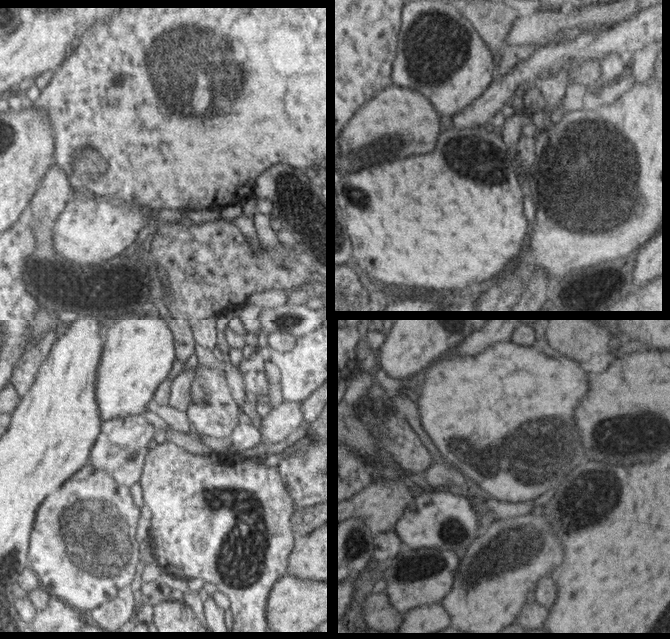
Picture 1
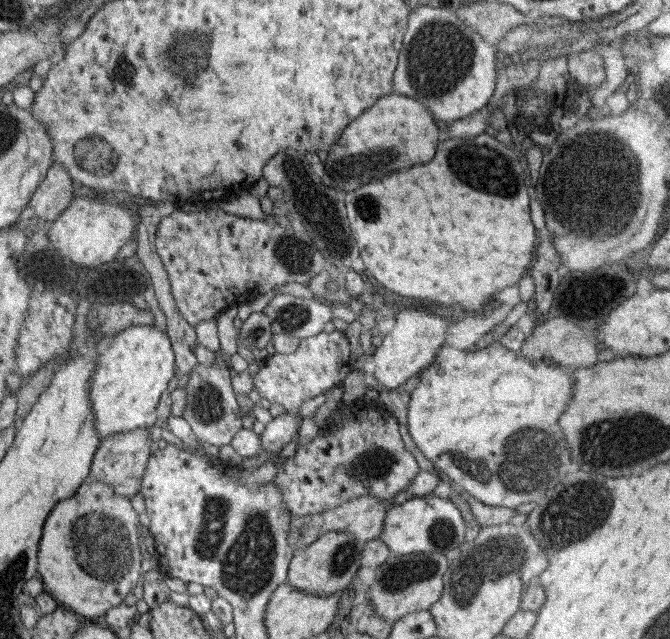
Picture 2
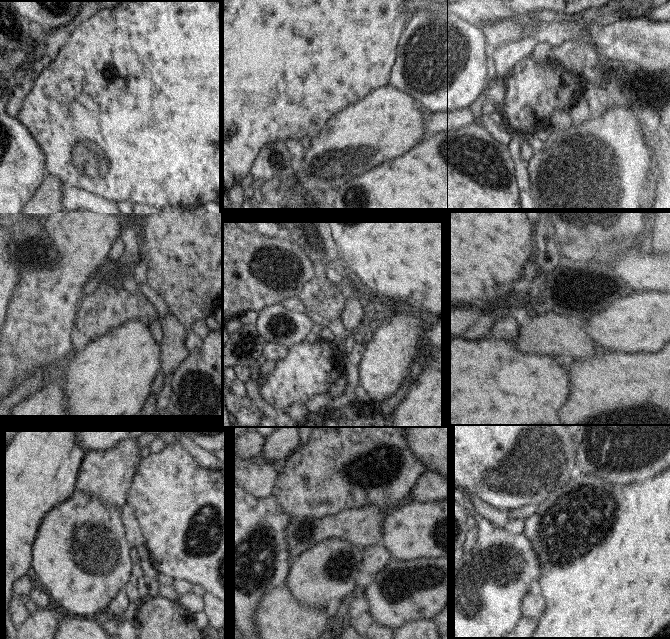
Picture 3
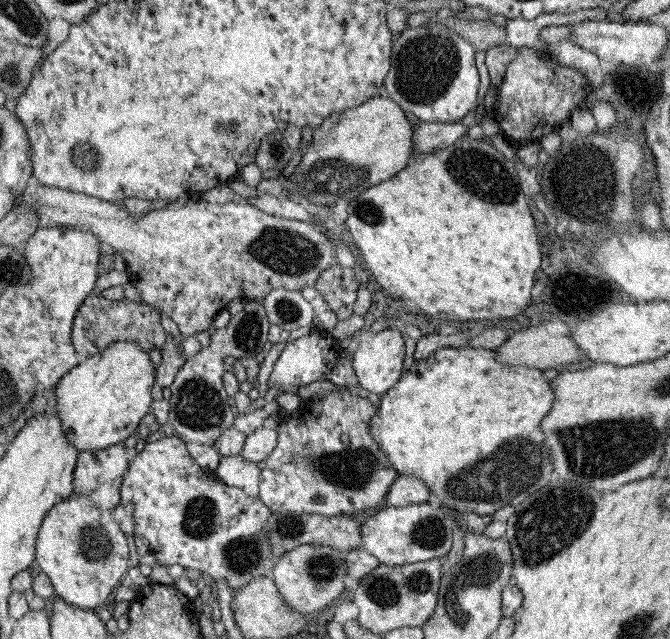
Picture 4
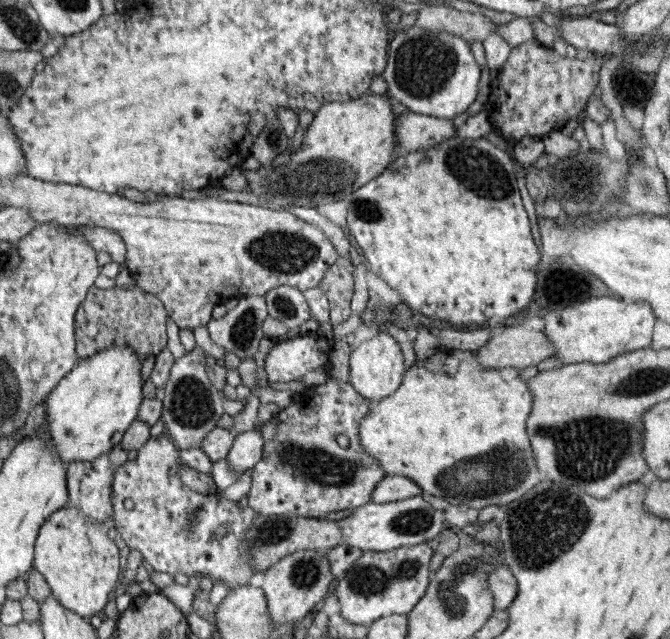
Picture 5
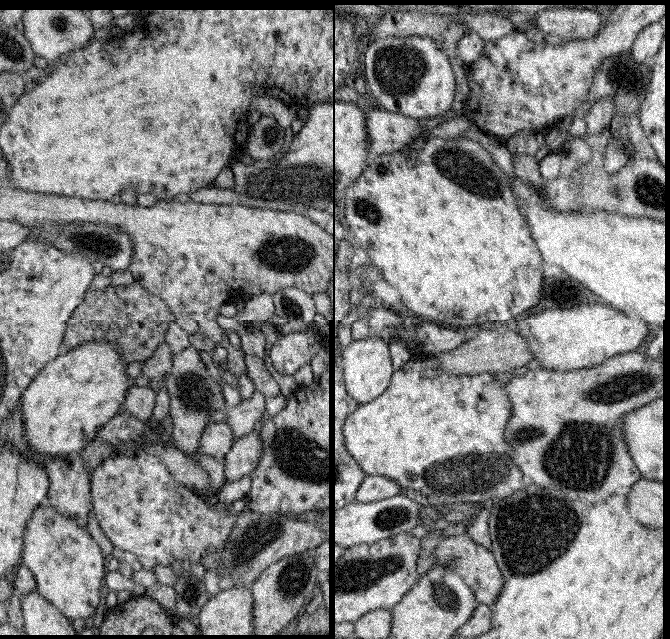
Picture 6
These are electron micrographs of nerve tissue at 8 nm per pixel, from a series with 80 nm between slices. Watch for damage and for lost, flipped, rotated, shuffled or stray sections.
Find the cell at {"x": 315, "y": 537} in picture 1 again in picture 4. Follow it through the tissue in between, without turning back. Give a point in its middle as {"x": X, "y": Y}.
{"x": 310, "y": 577}

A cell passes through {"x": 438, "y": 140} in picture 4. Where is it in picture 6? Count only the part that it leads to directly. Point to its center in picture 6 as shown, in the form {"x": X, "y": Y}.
{"x": 387, "y": 131}

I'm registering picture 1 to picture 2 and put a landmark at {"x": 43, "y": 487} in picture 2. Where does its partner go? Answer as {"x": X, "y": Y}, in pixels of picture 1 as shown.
{"x": 34, "y": 480}

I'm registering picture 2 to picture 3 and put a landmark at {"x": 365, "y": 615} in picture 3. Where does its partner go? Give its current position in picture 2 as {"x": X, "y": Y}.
{"x": 355, "y": 611}

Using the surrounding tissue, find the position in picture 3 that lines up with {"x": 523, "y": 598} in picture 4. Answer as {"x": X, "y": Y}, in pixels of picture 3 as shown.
{"x": 537, "y": 602}

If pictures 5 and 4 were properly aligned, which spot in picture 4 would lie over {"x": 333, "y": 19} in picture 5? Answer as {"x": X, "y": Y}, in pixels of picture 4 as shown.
{"x": 331, "y": 24}

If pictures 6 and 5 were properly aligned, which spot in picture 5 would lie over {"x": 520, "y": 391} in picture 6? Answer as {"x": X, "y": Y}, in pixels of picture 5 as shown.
{"x": 527, "y": 388}

